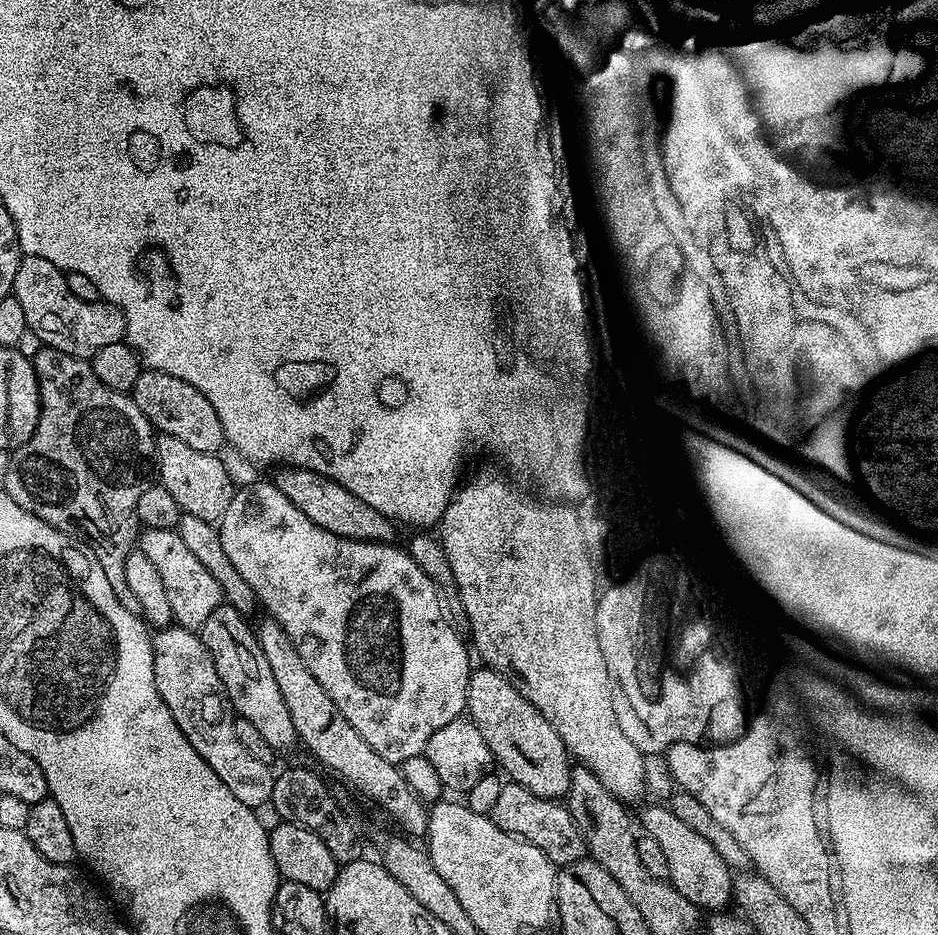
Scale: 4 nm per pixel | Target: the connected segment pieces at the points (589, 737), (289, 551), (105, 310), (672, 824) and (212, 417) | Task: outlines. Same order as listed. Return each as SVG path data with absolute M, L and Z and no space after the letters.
M476 472L468 481L465 479L463 483L457 487L456 492L452 496L452 500L446 506L446 510L442 514L438 525L438 535L440 541L444 544L446 550L446 558L450 562L450 570L454 570L454 582L458 582L458 594L462 594L462 606L466 610L466 618L468 619L468 632L470 633L470 644L476 652L481 656L483 663L489 668L493 668L498 674L502 674L502 678L506 678L510 682L510 686L514 686L514 690L518 690L518 694L522 694L522 698L526 698L532 703L536 709L542 714L542 718L546 718L546 722L550 722L550 726L554 726L554 730L558 730L558 738L562 738L564 749L568 751L569 757L579 767L588 768L594 774L594 778L598 778L598 782L602 782L602 786L614 794L614 798L621 802L629 802L628 800L636 800L639 796L645 795L644 791L644 757L645 753L638 750L638 746L634 746L634 742L630 742L630 738L626 738L622 726L618 722L618 713L616 713L616 701L614 699L614 685L608 677L606 670L606 658L602 658L602 646L598 646L598 634L596 633L596 601L598 597L595 594L595 566L593 564L594 555L588 547L587 534L584 532L583 520L580 517L579 511L571 503L568 502L553 502L547 498L541 498L539 495L533 494L531 491L523 492L516 484L511 484L506 477L500 472Z
M260 480L257 484L248 484L245 488L237 487L232 493L232 501L230 506L226 506L226 514L222 514L218 521L220 529L220 538L222 540L222 550L226 550L227 557L234 564L234 570L238 570L238 574L242 574L242 578L246 578L246 582L250 582L250 590L254 590L259 607L264 608L271 619L278 622L278 626L286 632L286 638L294 644L294 650L298 650L298 654L302 658L302 662L306 662L306 667L310 669L310 674L314 674L314 678L318 678L318 686L322 686L322 690L326 690L326 694L330 694L330 702L334 702L334 706L338 706L338 710L342 710L342 714L346 718L346 722L350 722L350 726L354 726L354 730L358 730L358 734L366 742L366 746L370 746L370 750L382 754L382 758L386 758L386 762L399 765L406 762L406 758L414 758L421 755L426 746L426 742L430 738L430 734L442 730L442 726L446 726L446 722L454 722L459 716L465 715L468 706L468 679L471 678L474 668L468 665L468 652L470 656L470 648L466 643L465 637L459 632L455 632L450 626L446 626L446 618L442 618L442 610L438 606L438 594L434 590L434 586L430 582L430 578L426 578L426 574L422 574L422 570L418 570L418 562L414 562L414 558L410 558L410 554L403 547L395 548L397 545L392 542L381 542L378 540L351 540L350 538L338 538L338 534L330 534L330 530L322 530L322 526L314 526L314 522L310 522L310 518L306 518L306 514L302 514L302 510L298 510L298 506L294 506L294 502L290 502L290 498L286 498L286 494L282 494L282 490L276 488L275 483Z
M24 256L21 259L11 295L18 298L26 314L29 333L36 335L41 345L81 358L91 358L102 346L124 340L124 316L119 307L101 299L82 302L82 298L70 294L70 286L66 286L64 278L65 273L56 268L54 262L46 262L46 258Z
M662 804L650 806L642 814L641 829L662 849L667 864L667 880L672 888L699 909L713 912L727 907L734 892L734 878L728 865L722 862L721 856L706 838L691 830L686 822L679 821L670 808Z
M149 368L138 374L138 382L134 382L130 395L159 435L178 438L193 450L213 454L219 453L220 447L225 447L224 431L214 406L210 406L206 394L202 394L202 390L194 390L190 382L182 382L182 378L174 378L174 374L162 374Z

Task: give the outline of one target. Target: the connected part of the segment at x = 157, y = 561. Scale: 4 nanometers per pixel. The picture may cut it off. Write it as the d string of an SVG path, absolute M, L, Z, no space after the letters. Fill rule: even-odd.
M144 528L138 536L138 550L146 554L146 558L150 558L150 563L157 568L158 575L162 577L173 621L179 627L199 630L206 618L210 618L210 614L214 614L214 610L222 602L220 587L214 574L210 574L210 570L206 570L206 566L198 562L197 556L187 548L186 542L178 538L175 528Z

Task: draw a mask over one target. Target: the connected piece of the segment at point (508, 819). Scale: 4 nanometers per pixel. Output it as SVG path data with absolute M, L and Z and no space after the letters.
M504 782L500 785L490 815L492 821L506 834L524 840L530 846L538 846L538 850L542 850L542 854L546 854L552 864L563 866L585 859L584 839L563 803L542 798L521 784Z

